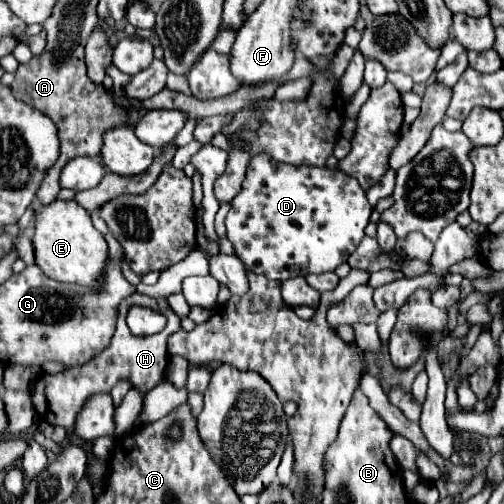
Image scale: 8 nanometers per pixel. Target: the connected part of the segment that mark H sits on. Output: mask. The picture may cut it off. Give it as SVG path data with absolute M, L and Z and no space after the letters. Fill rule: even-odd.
M135 292L130 298L123 300L118 307L118 317L116 332L112 336L110 346L106 348L106 352L100 352L98 356L94 356L94 360L86 362L84 366L72 366L66 368L64 372L58 374L44 374L36 386L32 388L32 400L36 398L44 398L44 420L50 424L58 424L64 426L68 432L74 432L74 420L78 416L78 412L82 410L82 404L86 404L86 400L92 394L102 394L102 392L110 392L112 386L116 382L127 379L133 387L138 388L142 392L148 392L158 384L158 380L165 378L166 367L168 364L168 354L166 354L166 338L172 332L180 330L180 316L174 314L174 310L170 308L170 304L166 300L156 300L150 298L146 294ZM132 304L140 304L140 306L150 306L150 308L160 308L160 312L168 318L168 324L162 332L152 334L152 336L134 336L128 326L126 326L126 316L128 308Z

